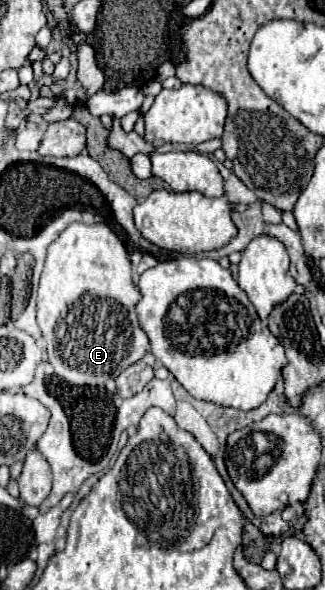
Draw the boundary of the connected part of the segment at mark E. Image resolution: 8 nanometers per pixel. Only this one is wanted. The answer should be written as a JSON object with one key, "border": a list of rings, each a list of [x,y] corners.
{"border":[[[91,210],[82,211],[82,221],[70,223],[70,225],[58,235],[58,239],[50,243],[50,247],[48,247],[48,257],[46,257],[46,265],[44,265],[44,271],[42,271],[42,277],[40,277],[40,287],[38,287],[38,325],[40,325],[40,331],[42,331],[42,335],[44,335],[44,339],[46,339],[48,361],[52,363],[56,375],[62,377],[64,381],[72,383],[72,385],[102,385],[102,383],[106,383],[106,379],[118,377],[126,367],[130,367],[132,363],[140,361],[140,359],[150,351],[150,341],[148,341],[146,333],[138,327],[138,319],[136,319],[136,311],[134,311],[138,299],[140,299],[140,289],[138,289],[138,287],[134,285],[134,281],[132,281],[132,263],[130,263],[130,259],[128,259],[126,247],[122,245],[122,241],[118,239],[118,235],[116,235],[104,221],[96,223]]]}

